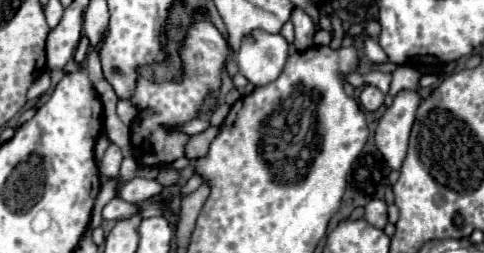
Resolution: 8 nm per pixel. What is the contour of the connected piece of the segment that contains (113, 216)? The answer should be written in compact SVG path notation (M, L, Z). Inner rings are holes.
M114 198L114 200L110 200L110 202L104 206L102 218L104 218L104 220L120 220L120 218L128 218L128 216L132 216L132 214L136 214L136 212L138 212L138 208L136 208L134 204L124 202L124 200L120 200L120 198Z

